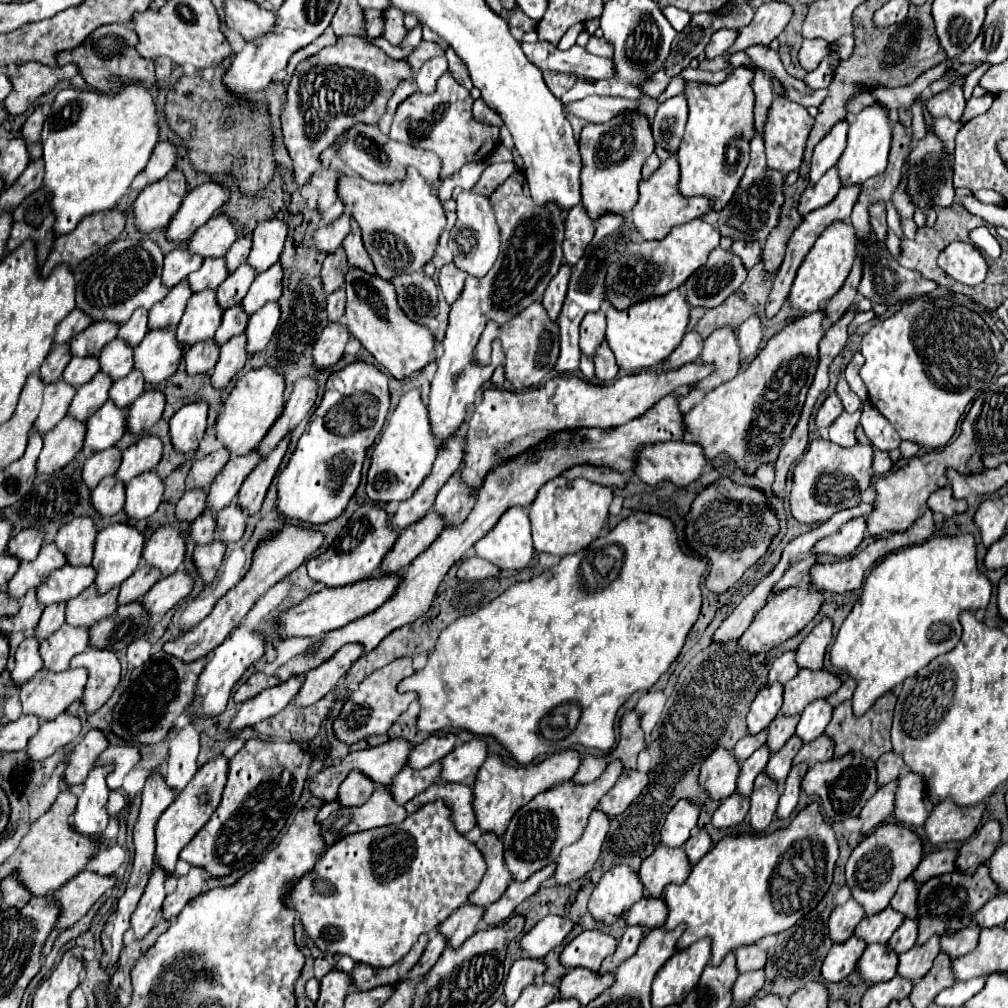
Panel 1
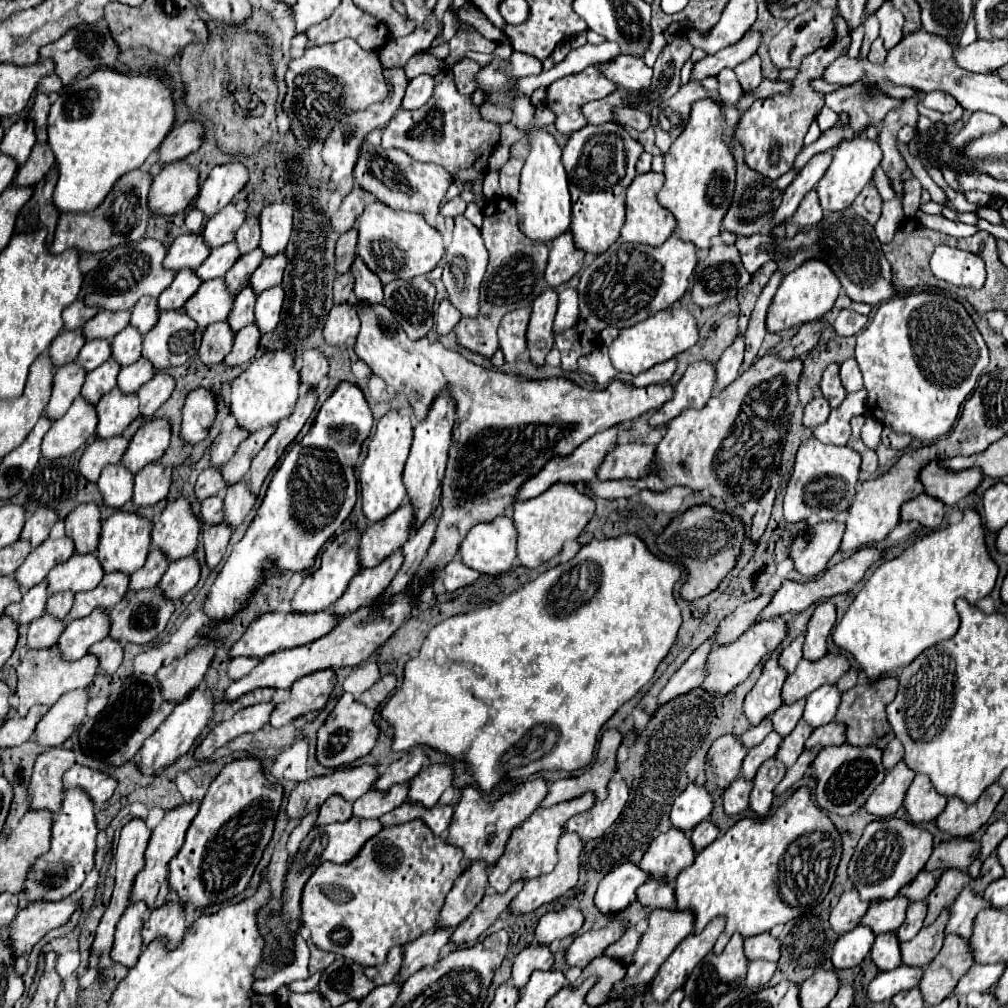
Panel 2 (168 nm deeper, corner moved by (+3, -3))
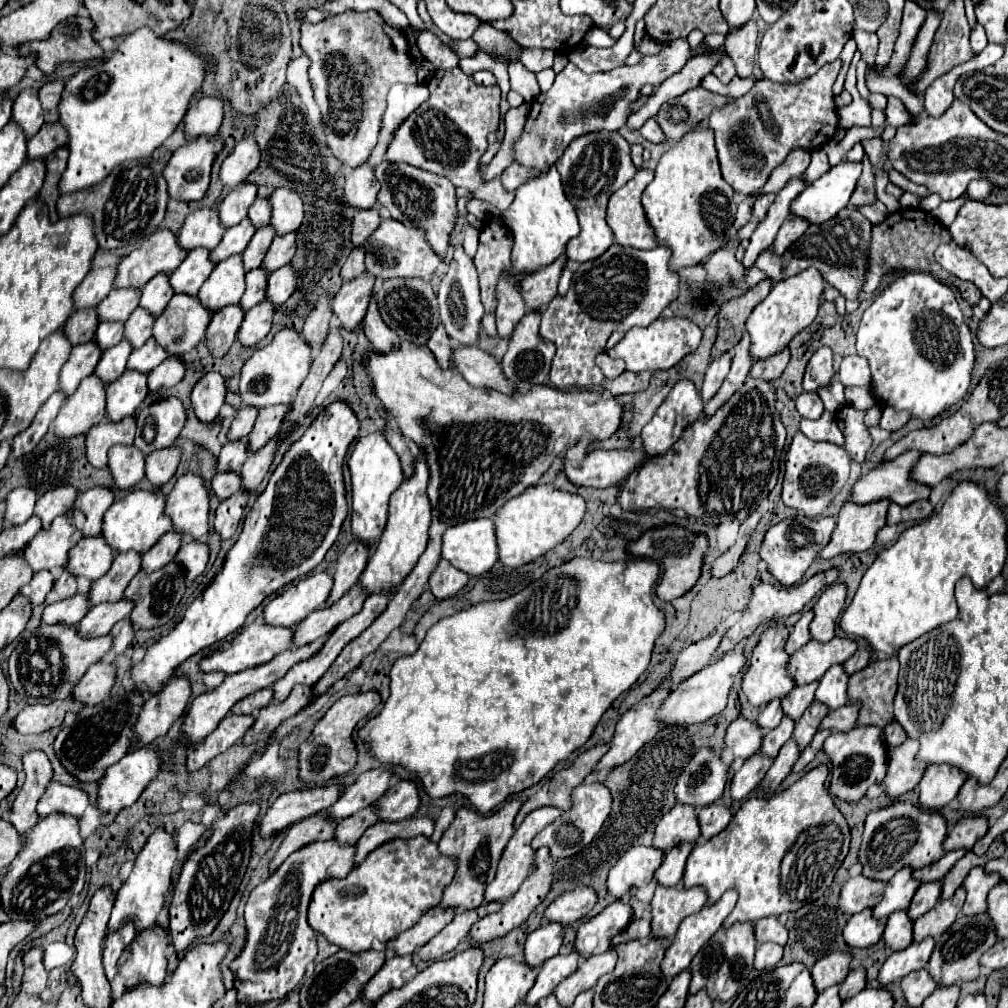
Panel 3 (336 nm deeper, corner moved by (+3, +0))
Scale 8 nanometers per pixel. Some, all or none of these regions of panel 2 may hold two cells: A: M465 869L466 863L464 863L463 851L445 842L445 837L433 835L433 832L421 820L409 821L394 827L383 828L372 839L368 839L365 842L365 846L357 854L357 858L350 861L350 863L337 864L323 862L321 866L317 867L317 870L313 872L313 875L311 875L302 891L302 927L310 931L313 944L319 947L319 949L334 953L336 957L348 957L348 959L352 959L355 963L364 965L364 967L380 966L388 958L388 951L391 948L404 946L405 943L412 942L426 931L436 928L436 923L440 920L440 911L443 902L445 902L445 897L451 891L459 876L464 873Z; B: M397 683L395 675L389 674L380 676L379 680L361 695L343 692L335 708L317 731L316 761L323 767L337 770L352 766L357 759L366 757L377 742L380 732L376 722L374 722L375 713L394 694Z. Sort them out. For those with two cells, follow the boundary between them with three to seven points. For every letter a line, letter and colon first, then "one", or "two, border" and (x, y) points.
A: one
B: one

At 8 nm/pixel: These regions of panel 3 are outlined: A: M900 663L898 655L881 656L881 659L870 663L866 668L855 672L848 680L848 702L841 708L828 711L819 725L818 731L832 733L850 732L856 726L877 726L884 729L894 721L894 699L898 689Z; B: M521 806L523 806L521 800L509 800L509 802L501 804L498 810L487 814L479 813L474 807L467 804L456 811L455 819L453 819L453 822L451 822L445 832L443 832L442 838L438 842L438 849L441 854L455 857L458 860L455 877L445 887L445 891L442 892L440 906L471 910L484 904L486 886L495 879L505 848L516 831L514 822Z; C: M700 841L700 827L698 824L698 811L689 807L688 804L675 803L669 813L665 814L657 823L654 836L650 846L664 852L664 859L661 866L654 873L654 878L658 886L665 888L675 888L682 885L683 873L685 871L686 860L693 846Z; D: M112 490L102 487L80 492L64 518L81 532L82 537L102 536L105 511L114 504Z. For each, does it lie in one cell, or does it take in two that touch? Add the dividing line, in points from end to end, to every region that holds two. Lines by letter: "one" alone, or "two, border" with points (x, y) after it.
A: two, border (848, 701), (856, 702), (859, 705), (856, 724)
B: one
C: two, border (694, 844), (683, 842), (671, 847), (664, 853)
D: one

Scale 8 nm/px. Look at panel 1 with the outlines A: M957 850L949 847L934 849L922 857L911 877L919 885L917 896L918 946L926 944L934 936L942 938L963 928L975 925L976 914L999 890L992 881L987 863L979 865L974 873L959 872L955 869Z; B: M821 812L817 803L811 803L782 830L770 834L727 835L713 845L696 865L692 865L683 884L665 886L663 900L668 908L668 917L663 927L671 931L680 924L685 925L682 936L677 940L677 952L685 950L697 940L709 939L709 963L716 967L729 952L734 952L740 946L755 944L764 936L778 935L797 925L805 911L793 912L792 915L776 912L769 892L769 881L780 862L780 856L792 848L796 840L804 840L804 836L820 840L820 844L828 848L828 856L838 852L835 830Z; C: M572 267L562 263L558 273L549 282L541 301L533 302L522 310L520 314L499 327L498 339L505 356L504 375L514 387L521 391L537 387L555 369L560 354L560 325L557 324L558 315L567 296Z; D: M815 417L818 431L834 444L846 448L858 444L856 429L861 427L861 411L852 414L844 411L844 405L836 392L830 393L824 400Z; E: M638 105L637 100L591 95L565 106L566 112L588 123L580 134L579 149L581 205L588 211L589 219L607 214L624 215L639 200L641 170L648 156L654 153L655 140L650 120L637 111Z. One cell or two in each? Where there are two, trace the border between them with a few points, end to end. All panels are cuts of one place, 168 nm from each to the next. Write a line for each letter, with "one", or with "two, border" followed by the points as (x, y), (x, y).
A: two, border (955, 869), (930, 877), (919, 885)
B: one
C: two, border (541, 300), (547, 315), (556, 321)
D: two, border (845, 411), (827, 428), (827, 436)
E: two, border (636, 111), (627, 110), (614, 115), (606, 121), (588, 123)

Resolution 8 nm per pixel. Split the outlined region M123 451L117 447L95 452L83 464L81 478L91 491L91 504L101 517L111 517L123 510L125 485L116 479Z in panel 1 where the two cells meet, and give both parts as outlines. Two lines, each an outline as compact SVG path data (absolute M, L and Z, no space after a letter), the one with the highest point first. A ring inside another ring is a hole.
M117 447L95 452L83 464L81 478L89 490L95 490L107 476L115 476L122 460L123 451Z
M107 476L91 490L91 504L101 517L111 517L123 510L125 504L125 485L115 476Z

